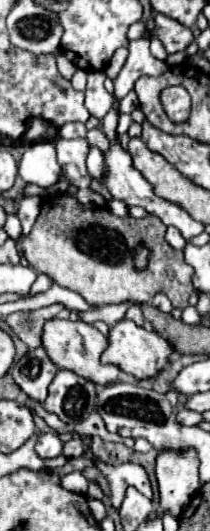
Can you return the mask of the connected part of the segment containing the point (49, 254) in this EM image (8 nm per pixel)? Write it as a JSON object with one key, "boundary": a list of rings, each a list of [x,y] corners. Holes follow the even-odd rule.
{"boundary":[[[58,193],[42,199],[40,215],[30,235],[18,239],[18,249],[24,251],[26,261],[34,269],[50,275],[56,285],[80,293],[90,305],[100,307],[100,305],[124,303],[124,301],[150,303],[150,299],[156,293],[164,293],[168,295],[174,307],[184,309],[188,305],[188,297],[194,293],[194,287],[190,281],[192,269],[184,261],[182,251],[176,251],[166,243],[164,231],[166,231],[166,225],[154,215],[148,215],[144,219],[132,219],[132,217],[116,217],[106,207],[104,209],[100,207],[96,211],[84,211],[72,195]],[[138,245],[146,245],[146,249],[150,249],[150,261],[146,269],[134,269],[134,249],[138,249]]]}

